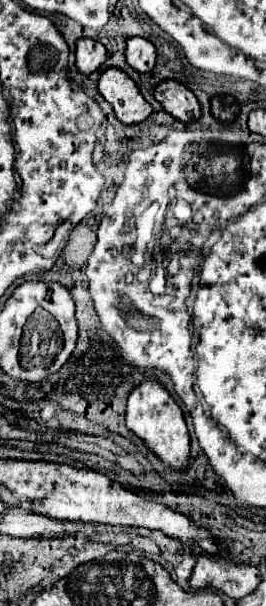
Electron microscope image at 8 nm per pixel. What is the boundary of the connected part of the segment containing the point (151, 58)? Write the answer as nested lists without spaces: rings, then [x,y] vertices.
[[[129,37],[125,55],[127,63],[139,73],[151,71],[155,67],[155,45],[143,37]]]

